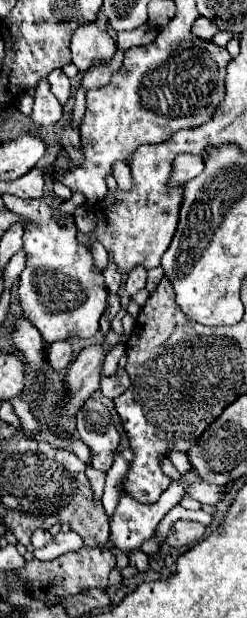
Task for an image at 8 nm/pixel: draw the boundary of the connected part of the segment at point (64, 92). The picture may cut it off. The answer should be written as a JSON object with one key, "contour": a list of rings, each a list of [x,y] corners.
{"contour":[[[56,69],[48,75],[48,83],[50,83],[50,91],[56,95],[58,103],[60,105],[66,105],[66,101],[70,99],[70,91],[72,91],[72,85],[70,85],[70,79],[62,73],[62,69]]]}

